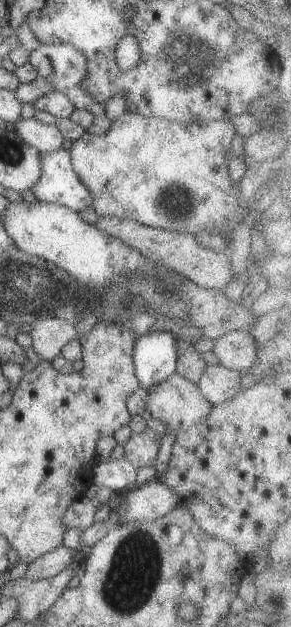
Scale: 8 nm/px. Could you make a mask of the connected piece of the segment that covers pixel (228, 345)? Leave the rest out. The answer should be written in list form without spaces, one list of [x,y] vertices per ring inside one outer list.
[[[229,331],[213,342],[211,351],[223,368],[245,372],[255,360],[255,342],[247,332]]]

